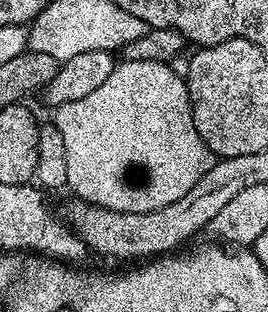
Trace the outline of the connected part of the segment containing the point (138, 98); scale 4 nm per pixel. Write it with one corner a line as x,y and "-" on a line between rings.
126,61
114,64
111,75
107,75
105,82
96,91
91,91
91,95
84,99
75,99
75,103
63,103
56,106
55,123
59,127
59,135
63,135
63,144
67,151
67,186
73,189
73,197
98,205
107,207
111,211
131,211
132,213
142,213
143,211
159,211
159,207
167,207
167,203
175,203
175,199
180,199
207,175
207,171
212,167
215,154
203,143
199,131
195,131
195,119
191,111
189,102
189,88
185,85
184,76
173,70
172,64
163,61

